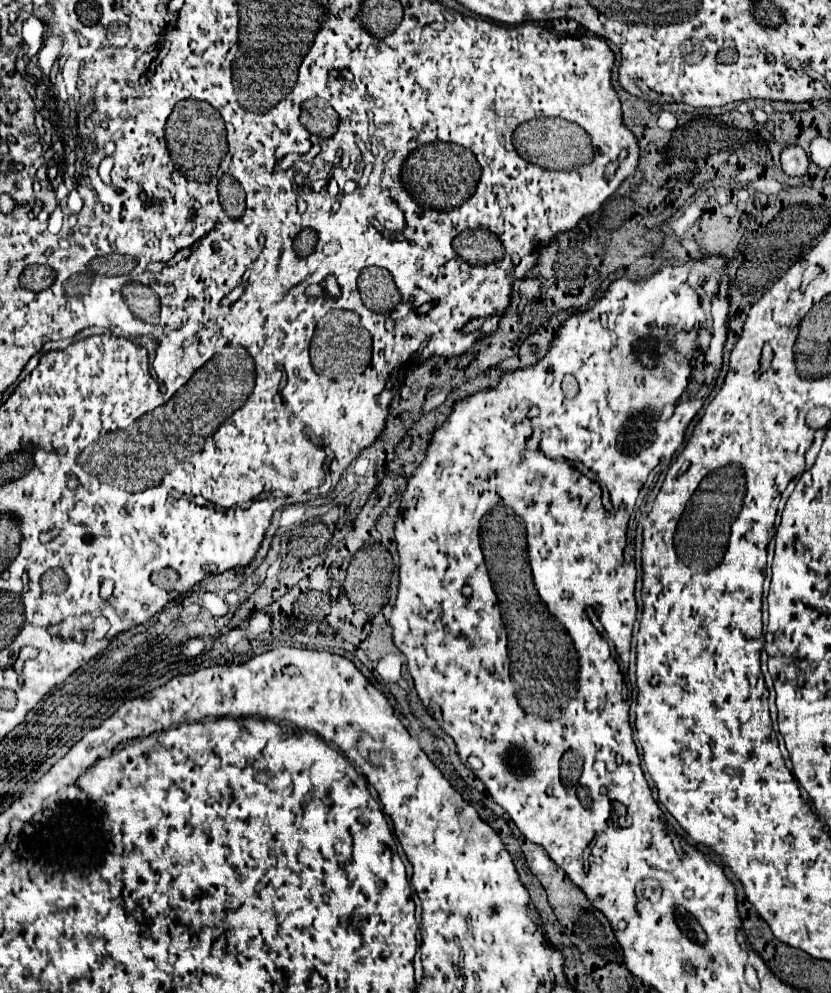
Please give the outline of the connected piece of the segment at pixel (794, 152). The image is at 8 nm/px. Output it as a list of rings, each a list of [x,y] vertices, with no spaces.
[[[787,146],[781,152],[781,162],[787,176],[804,176],[810,164],[808,155],[800,146]]]

